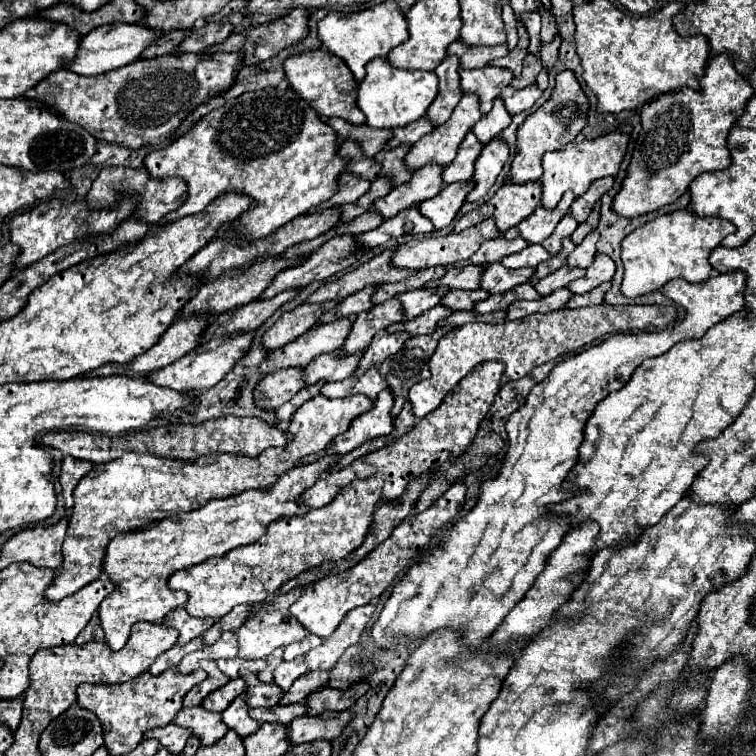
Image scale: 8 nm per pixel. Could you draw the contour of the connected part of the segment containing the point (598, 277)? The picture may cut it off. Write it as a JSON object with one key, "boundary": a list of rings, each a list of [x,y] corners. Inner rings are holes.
{"boundary":[[[597,253],[595,255],[595,261],[593,265],[587,269],[585,277],[573,281],[569,285],[569,289],[575,293],[575,295],[581,295],[581,293],[587,293],[595,287],[599,287],[601,283],[605,281],[611,281],[613,279],[613,273],[615,273],[615,263],[609,255],[603,255],[603,253]]]}

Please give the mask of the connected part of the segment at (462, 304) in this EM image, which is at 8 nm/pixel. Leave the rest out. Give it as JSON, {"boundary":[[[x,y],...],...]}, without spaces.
{"boundary":[[[453,289],[453,291],[449,291],[443,297],[443,303],[441,305],[451,307],[453,311],[459,311],[459,309],[473,311],[475,309],[475,303],[479,303],[479,301],[483,301],[487,297],[489,297],[489,293],[485,289],[477,289],[477,291],[457,291],[457,289]]]}

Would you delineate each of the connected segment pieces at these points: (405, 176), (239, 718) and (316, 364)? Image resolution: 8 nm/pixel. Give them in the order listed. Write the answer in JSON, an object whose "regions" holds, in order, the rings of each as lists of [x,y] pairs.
{"regions":[[[[399,145],[395,149],[383,149],[379,155],[381,155],[381,173],[383,177],[393,177],[395,185],[401,185],[401,183],[407,183],[413,175],[411,169],[405,167],[405,155],[407,151],[411,149],[411,145]]],[[[239,695],[221,715],[223,715],[223,723],[229,729],[237,731],[241,737],[247,737],[259,729],[259,723],[249,717],[249,705],[243,695]]],[[[341,349],[335,353],[323,353],[321,357],[315,357],[305,367],[305,381],[307,385],[313,385],[317,381],[343,381],[357,369],[357,363],[363,353],[353,353],[343,357]]]]}

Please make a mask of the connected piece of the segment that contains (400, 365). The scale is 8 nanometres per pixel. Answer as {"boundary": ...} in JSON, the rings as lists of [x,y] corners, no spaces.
{"boundary":[[[403,347],[399,353],[387,357],[379,365],[379,371],[387,379],[391,391],[393,391],[393,397],[395,397],[395,405],[391,411],[393,417],[397,417],[401,413],[401,407],[407,401],[409,389],[415,383],[431,377],[429,367],[427,367],[427,359],[425,359],[423,351],[417,347],[415,349]]]}

